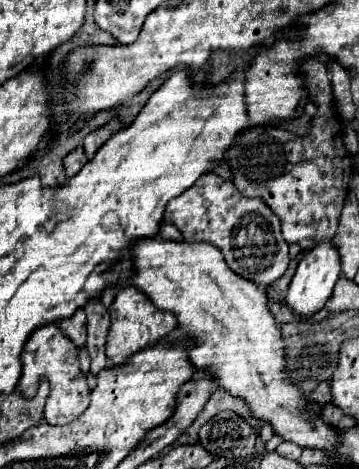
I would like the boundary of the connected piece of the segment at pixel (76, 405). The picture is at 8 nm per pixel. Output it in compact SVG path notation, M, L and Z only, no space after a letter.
M56 324L38 328L30 336L30 340L26 342L24 352L22 352L22 364L24 364L24 370L22 370L18 392L24 398L34 398L34 394L38 392L40 378L46 378L50 382L50 396L48 396L46 408L44 408L44 416L46 416L48 424L68 424L88 408L90 388L80 370L78 348L72 344L72 340L68 340L68 336L64 336L60 332L60 328Z

